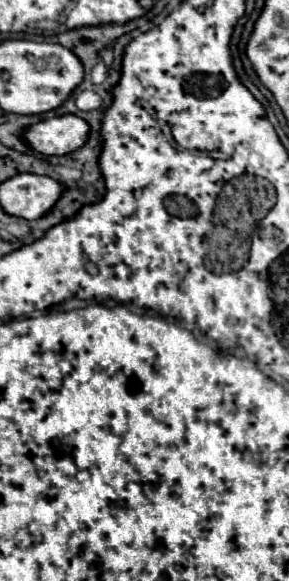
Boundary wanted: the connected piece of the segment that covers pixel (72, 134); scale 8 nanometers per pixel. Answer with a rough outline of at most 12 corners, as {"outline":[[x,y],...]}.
{"outline":[[58,115],[22,131],[42,155],[82,147],[88,125]]}

